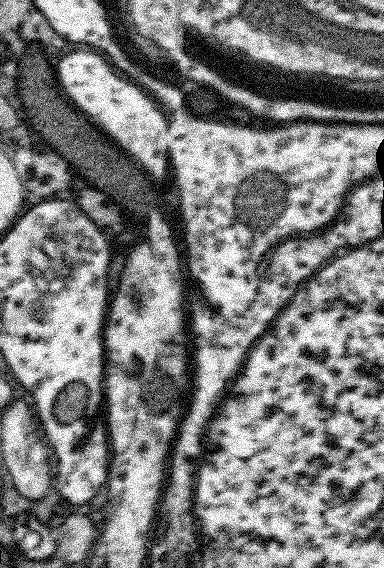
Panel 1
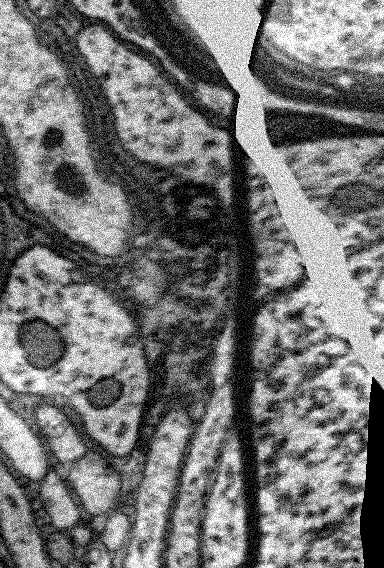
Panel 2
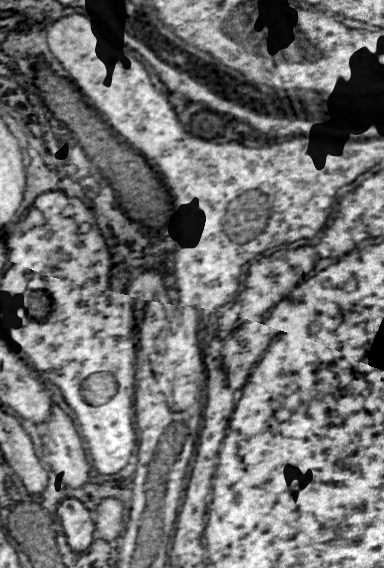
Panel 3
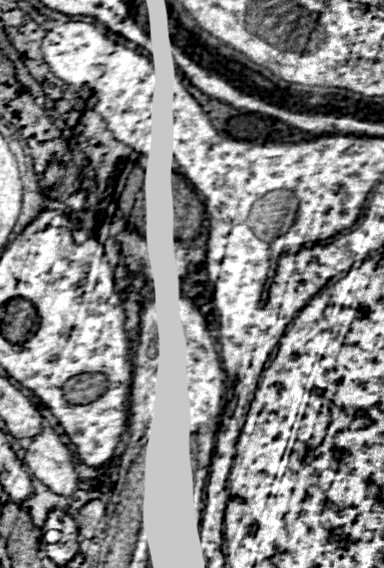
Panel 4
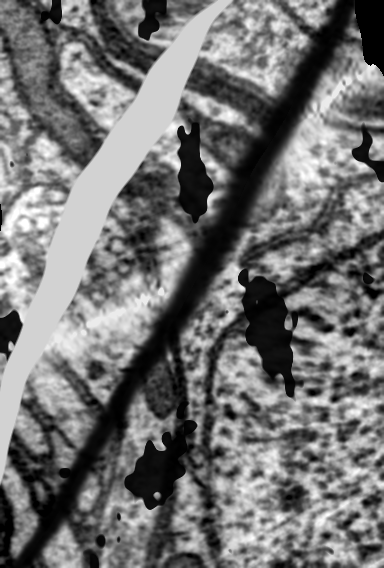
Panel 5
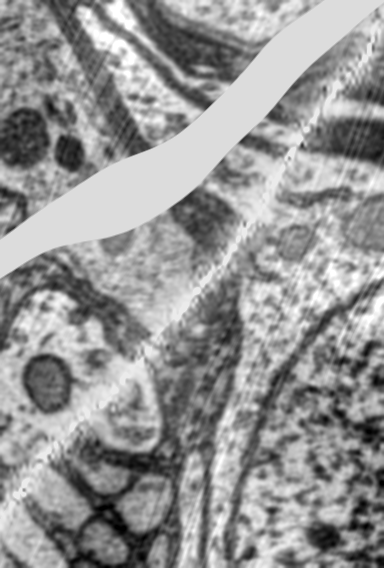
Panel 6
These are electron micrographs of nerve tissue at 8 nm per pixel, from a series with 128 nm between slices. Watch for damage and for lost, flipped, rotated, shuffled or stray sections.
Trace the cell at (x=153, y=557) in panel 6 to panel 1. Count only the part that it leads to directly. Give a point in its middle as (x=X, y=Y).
(x=76, y=535)

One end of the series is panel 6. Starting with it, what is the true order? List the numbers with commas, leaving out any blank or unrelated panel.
6, 2, 4, 3, 1, 5

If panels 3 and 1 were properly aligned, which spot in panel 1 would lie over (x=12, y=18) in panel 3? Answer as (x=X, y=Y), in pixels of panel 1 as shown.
(x=12, y=49)

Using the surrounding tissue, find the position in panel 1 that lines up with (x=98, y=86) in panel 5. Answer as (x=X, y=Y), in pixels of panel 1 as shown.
(x=106, y=99)

